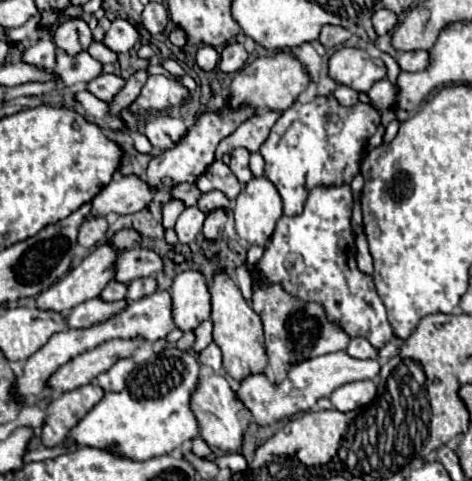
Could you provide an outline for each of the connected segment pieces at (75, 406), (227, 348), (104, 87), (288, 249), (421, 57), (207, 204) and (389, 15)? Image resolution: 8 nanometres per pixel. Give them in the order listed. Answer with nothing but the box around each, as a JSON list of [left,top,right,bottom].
[[42,384,104,446],[208,268,266,380],[86,74,124,102],[254,184,396,350],[396,50,428,72],[196,190,230,214],[372,8,398,36]]

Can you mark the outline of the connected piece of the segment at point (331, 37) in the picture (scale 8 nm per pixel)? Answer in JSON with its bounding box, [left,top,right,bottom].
[320,26,350,48]

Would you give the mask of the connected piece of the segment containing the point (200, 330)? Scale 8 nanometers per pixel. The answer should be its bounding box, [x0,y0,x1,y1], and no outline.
[192,320,212,352]

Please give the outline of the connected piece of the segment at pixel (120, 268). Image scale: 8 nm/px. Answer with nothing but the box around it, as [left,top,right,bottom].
[114,248,162,284]

